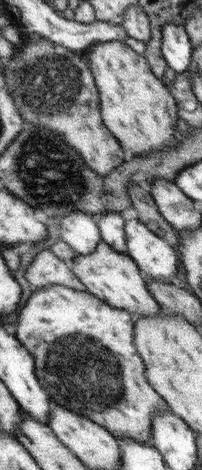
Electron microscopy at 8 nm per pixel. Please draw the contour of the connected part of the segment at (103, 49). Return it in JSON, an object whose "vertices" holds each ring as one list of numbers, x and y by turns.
{"vertices":[[100,41,86,52,86,63,92,71,98,95,100,112,106,128,118,139,127,155,145,155,152,151,175,147,182,135,176,129,177,104,164,81,156,78,150,70,144,54,136,53,124,41]]}

